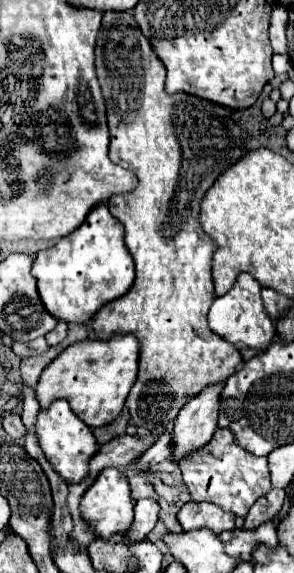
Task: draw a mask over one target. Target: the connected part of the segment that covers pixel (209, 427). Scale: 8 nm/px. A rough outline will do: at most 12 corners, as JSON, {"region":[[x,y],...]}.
{"region":[[209,385],[177,415],[173,459],[209,443],[223,385]]}

